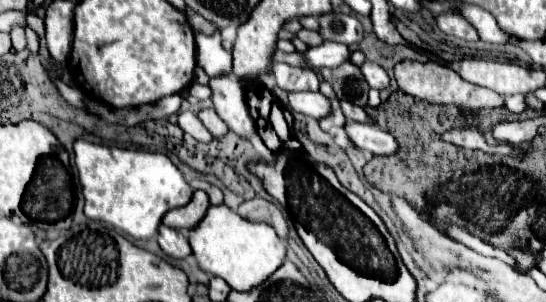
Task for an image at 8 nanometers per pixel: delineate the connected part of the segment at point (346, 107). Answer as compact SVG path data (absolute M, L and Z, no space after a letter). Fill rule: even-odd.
M340 101L340 107L342 107L346 119L350 119L350 121L362 121L362 123L368 121L368 115L366 115L366 111L364 111L362 107L350 105L350 103L346 103L346 101Z

